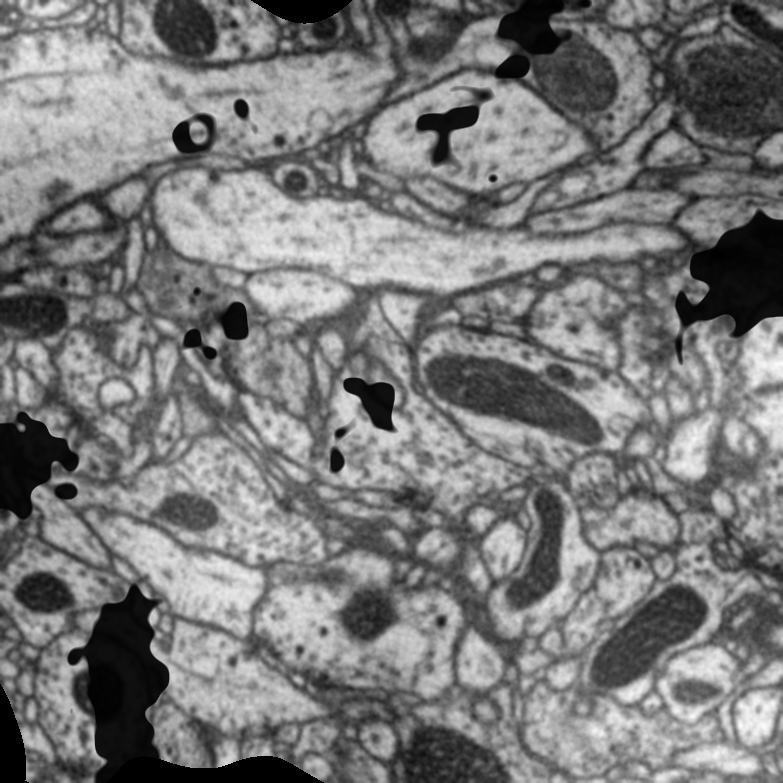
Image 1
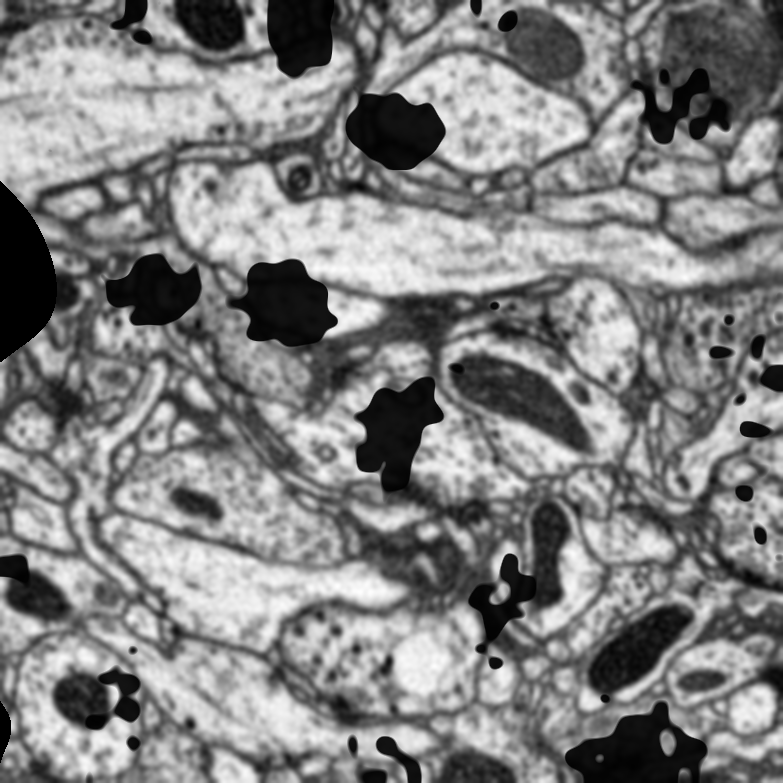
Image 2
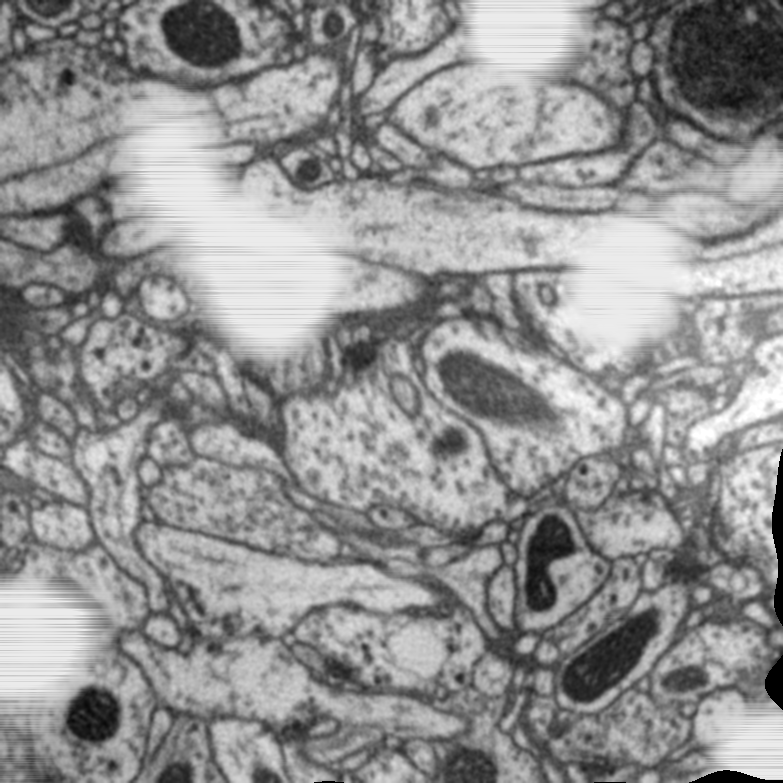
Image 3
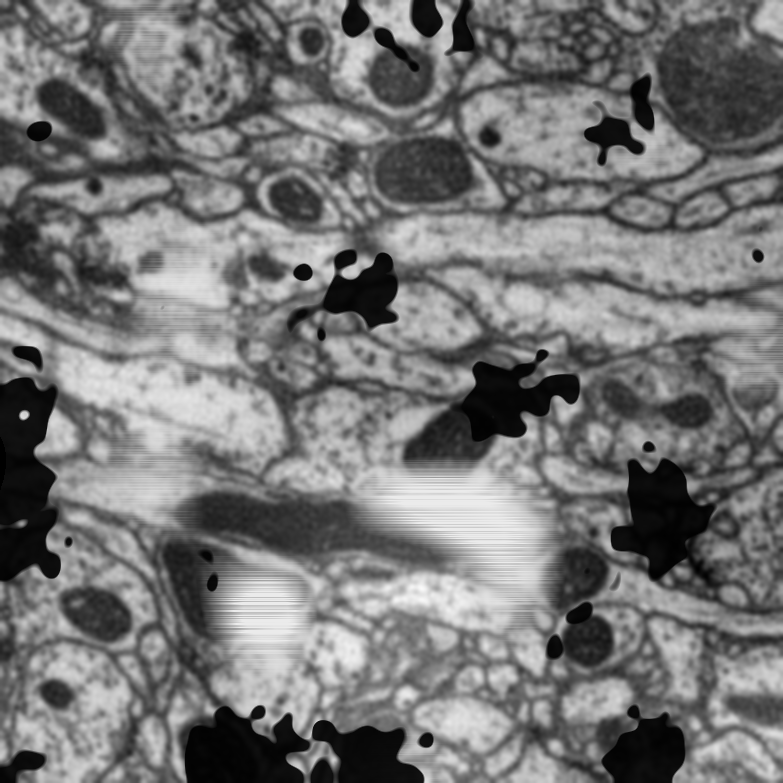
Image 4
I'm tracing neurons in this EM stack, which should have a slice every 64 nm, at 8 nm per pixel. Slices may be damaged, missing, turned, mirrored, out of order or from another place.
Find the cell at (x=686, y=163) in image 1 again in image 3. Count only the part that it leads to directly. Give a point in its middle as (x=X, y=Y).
(x=687, y=135)

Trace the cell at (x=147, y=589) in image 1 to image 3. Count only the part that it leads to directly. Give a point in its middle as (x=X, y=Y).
(x=160, y=628)

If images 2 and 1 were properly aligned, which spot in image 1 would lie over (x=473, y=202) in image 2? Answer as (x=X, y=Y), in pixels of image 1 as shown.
(x=459, y=216)

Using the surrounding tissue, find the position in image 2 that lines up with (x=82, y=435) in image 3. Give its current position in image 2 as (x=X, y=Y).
(x=67, y=427)

